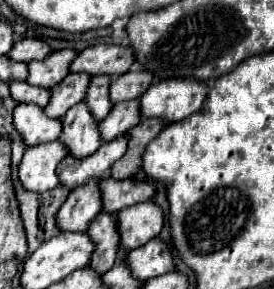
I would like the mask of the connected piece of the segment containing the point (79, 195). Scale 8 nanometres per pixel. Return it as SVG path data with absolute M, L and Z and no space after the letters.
M105 177L89 179L87 183L71 191L71 195L67 197L57 215L57 225L61 231L77 231L77 233L87 231L87 225L103 209L101 187L99 187L103 179Z

